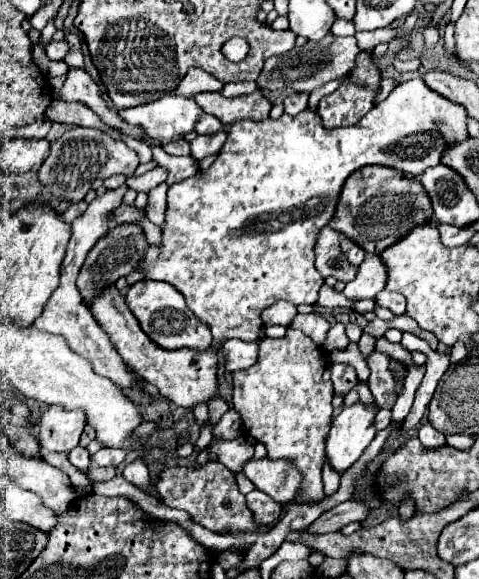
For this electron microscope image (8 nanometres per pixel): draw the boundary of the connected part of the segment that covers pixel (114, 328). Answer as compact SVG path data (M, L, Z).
M108 287L108 291L104 291L100 299L96 299L96 305L92 305L90 311L96 315L96 321L108 333L122 361L128 363L128 367L134 373L138 373L142 379L154 385L162 397L170 399L182 409L194 409L198 403L208 403L210 399L220 397L218 377L216 377L216 351L212 351L212 347L204 351L204 355L196 351L184 351L184 349L164 351L156 347L140 329L138 319L132 315L132 311L128 309L124 297L116 287Z

